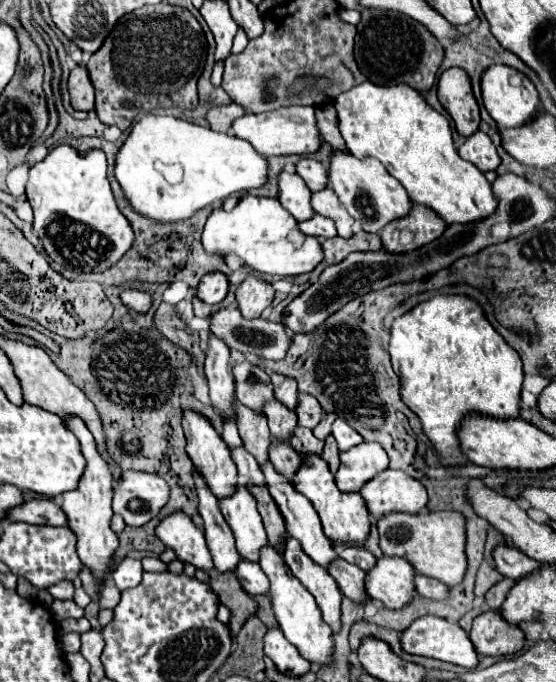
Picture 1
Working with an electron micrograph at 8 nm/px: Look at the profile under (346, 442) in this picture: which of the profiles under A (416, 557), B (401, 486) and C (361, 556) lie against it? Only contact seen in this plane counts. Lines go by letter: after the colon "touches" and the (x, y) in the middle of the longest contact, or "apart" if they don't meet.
A: apart
B: apart
C: apart

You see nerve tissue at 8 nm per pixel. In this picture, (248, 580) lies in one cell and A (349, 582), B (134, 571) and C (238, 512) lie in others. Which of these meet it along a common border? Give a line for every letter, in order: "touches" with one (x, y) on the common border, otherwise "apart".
A: apart
B: apart
C: touches (250, 560)

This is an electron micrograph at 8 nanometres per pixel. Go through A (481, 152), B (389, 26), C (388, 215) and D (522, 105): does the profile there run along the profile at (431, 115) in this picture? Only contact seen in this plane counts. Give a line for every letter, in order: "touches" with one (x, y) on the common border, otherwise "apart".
A: touches (468, 160)
B: touches (395, 84)
C: touches (385, 170)
D: apart

